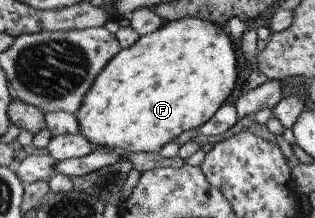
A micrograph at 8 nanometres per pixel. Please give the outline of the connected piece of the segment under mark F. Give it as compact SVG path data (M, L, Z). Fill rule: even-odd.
M186 17L164 24L153 33L122 49L117 59L105 66L105 75L97 79L97 87L89 92L85 107L76 111L80 134L94 149L116 149L123 153L154 152L166 143L181 139L187 130L197 130L207 123L227 101L237 83L237 55L228 29L199 18Z

